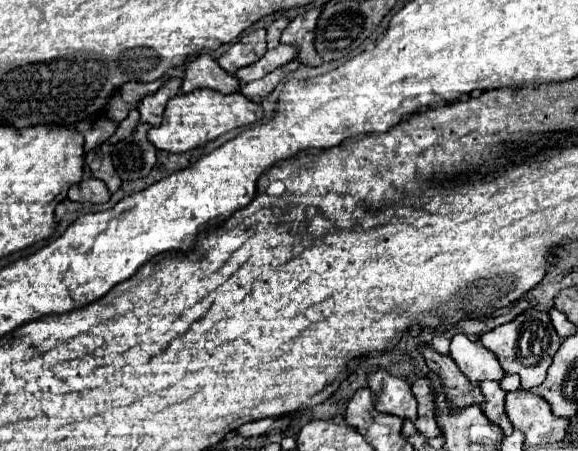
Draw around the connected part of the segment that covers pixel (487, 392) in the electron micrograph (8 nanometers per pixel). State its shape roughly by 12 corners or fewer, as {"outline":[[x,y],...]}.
{"outline":[[481,381],[483,413],[505,435],[513,425],[505,413],[505,391],[497,381]]}

